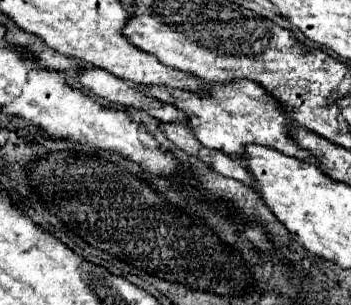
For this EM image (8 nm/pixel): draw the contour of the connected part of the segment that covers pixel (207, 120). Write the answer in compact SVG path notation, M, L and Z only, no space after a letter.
M235 79L227 83L205 83L199 93L171 89L163 85L145 85L141 89L143 95L151 95L163 103L171 103L179 111L187 115L189 129L193 131L195 139L205 147L217 149L227 153L229 157L241 157L241 151L247 143L273 147L285 155L311 159L307 151L297 147L297 143L287 135L287 127L291 119L283 113L283 109L267 95L265 89L257 87L255 81L249 79Z

